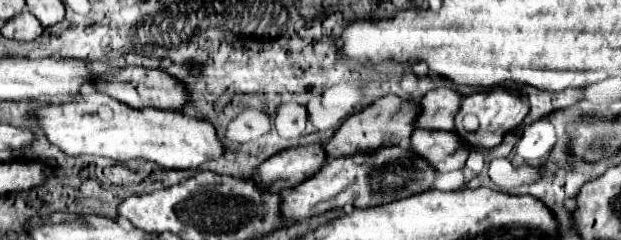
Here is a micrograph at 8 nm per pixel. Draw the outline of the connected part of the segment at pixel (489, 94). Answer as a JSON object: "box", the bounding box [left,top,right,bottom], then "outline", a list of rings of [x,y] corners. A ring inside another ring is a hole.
{"box":[454,86,530,148],"outline":[[[504,86],[488,88],[484,92],[476,92],[462,100],[454,130],[462,136],[462,140],[470,148],[494,148],[502,142],[506,132],[516,130],[522,124],[522,120],[528,116],[528,112],[530,112],[530,102],[526,98],[522,98],[518,92],[504,88]]]}

